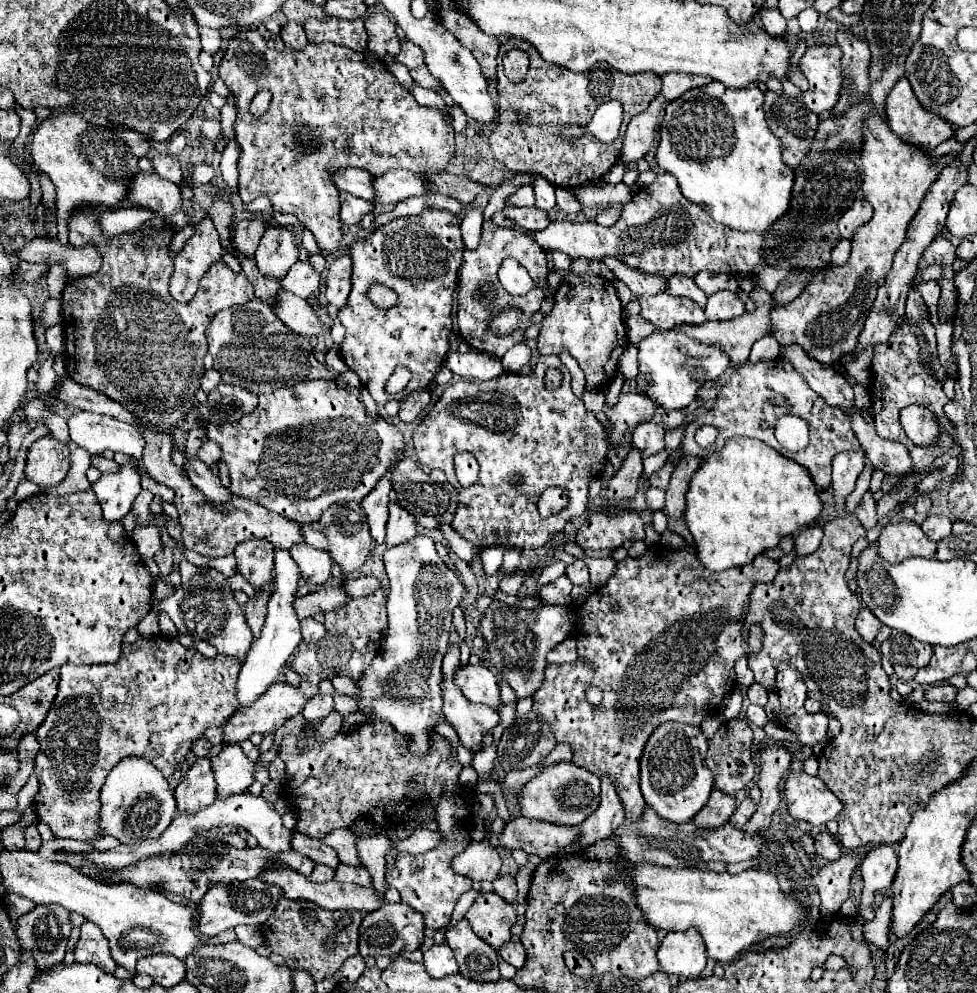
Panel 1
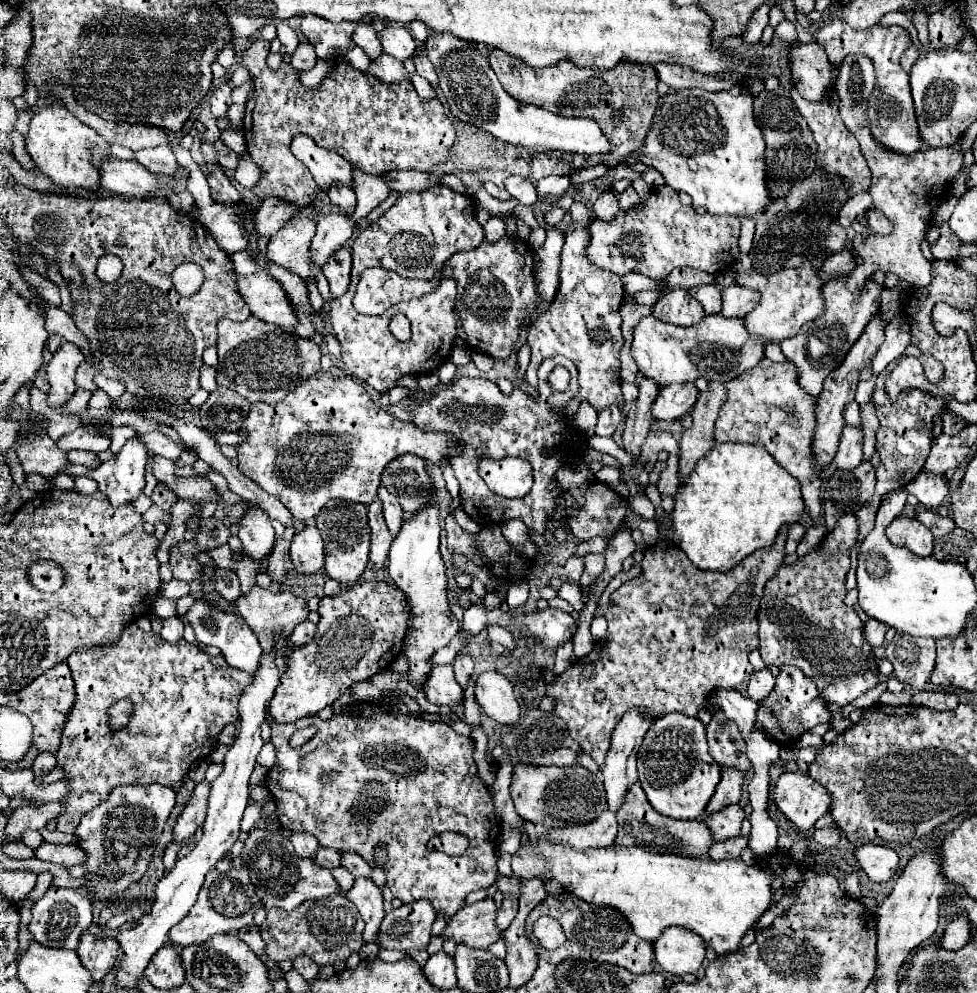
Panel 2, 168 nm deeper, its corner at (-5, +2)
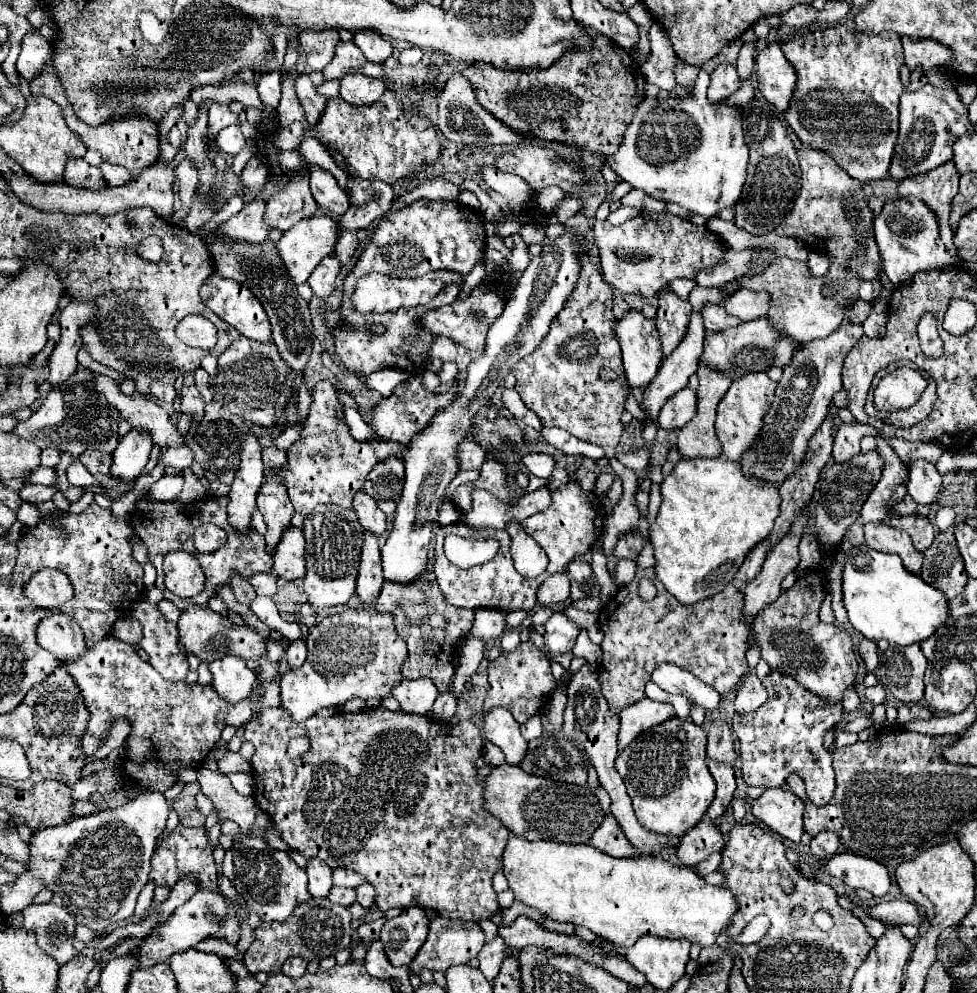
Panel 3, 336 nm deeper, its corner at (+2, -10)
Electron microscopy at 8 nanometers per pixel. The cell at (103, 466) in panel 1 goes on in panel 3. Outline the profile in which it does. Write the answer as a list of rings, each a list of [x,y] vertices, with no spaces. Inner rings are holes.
[[[36,467],[36,469],[30,471],[30,475],[26,477],[26,485],[52,485],[54,479],[56,479],[54,469]]]

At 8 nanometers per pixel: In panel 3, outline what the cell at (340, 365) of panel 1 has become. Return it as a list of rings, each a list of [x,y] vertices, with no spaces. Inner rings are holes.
[[[316,215],[316,217],[310,217],[310,219],[302,219],[302,223],[296,223],[290,231],[286,231],[282,235],[282,239],[276,243],[276,249],[282,257],[282,261],[286,263],[288,267],[288,273],[290,277],[294,279],[296,285],[300,283],[306,283],[310,273],[314,271],[314,267],[324,259],[324,257],[330,257],[334,255],[334,245],[336,245],[336,239],[338,239],[338,223],[336,219],[328,217],[328,215]]]

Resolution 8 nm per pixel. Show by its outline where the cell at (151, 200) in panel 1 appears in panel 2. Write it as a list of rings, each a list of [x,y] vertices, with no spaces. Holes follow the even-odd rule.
[[[109,157],[103,167],[101,187],[113,195],[145,199],[159,189],[159,181],[157,175],[153,175],[141,163]]]

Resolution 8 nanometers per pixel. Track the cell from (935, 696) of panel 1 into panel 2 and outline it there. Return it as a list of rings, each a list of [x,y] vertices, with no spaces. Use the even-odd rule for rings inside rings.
[[[917,691],[913,695],[915,705],[923,705],[935,711],[949,711],[959,705],[959,699],[955,693],[929,693],[929,691]]]

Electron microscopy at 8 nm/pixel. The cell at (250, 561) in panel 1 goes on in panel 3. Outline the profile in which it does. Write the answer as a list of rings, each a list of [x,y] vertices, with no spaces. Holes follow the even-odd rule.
[[[252,431],[246,433],[240,453],[240,471],[236,473],[230,485],[230,525],[236,531],[250,529],[250,515],[256,507],[256,493],[264,481],[264,463],[262,463],[262,447],[258,443],[258,435]]]

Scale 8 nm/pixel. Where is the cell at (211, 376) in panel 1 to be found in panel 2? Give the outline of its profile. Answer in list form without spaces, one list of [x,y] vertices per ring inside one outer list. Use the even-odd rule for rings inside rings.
[[[209,365],[201,367],[201,387],[207,391],[215,391],[217,389],[217,371]]]

